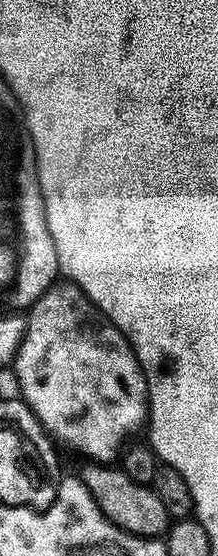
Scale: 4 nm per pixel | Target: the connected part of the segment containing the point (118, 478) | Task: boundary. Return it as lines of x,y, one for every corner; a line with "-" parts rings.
89,461
78,471
83,486
94,496
94,504
102,508
102,512
118,528
140,538
160,538
167,535
170,519
162,500
152,490
151,485
144,485
132,480
130,476
116,464
101,464

